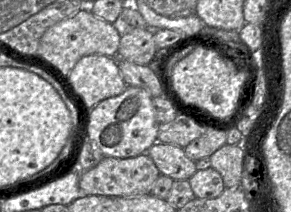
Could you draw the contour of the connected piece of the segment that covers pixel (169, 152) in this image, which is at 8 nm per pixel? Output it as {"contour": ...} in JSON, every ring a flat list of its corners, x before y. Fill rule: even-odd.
{"contour":[[156,142,148,155,159,169,160,174,176,180,189,180,197,171,196,161,189,159,184,148]]}

